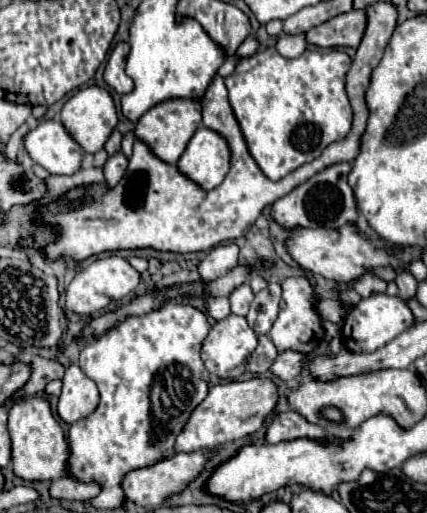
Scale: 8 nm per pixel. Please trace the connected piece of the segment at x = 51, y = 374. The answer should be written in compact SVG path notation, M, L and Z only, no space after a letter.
M20 352L20 354L16 356L16 360L20 360L20 362L30 362L30 364L32 364L32 378L28 380L28 384L26 384L16 396L20 396L20 394L30 394L30 396L34 396L34 394L42 392L44 386L46 386L50 380L56 380L56 378L62 378L62 376L64 376L62 364L52 362L52 360L46 360L46 358L42 358L42 356L38 356L38 354Z

